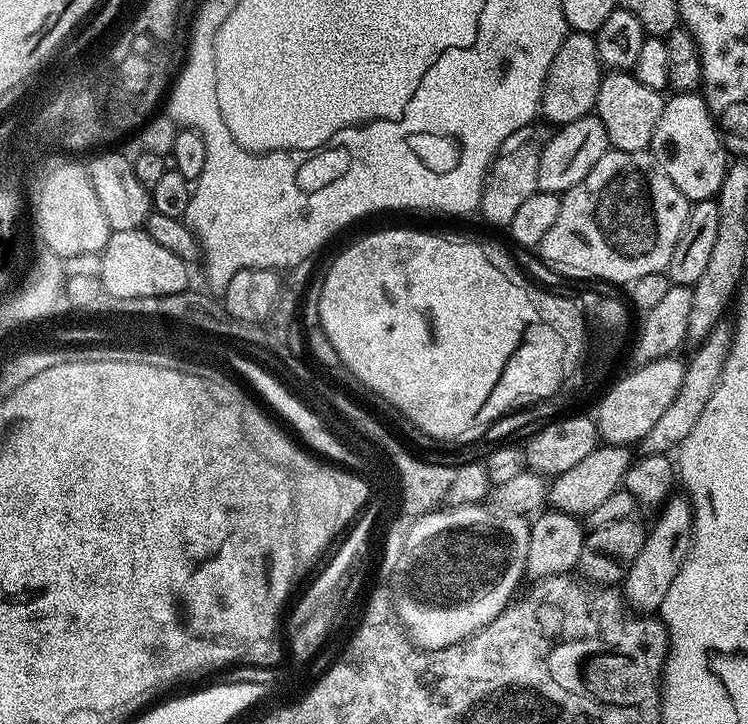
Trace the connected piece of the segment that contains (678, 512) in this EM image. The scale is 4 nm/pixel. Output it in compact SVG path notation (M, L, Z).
M676 494L663 507L664 514L656 526L647 533L638 558L634 558L634 566L626 574L622 591L623 603L636 614L656 614L662 606L662 598L670 591L670 582L678 578L678 570L682 570L682 562L686 562L688 551L692 545L692 508L683 495Z

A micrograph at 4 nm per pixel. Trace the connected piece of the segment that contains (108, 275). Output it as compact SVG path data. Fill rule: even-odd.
M140 228L113 231L101 255L99 278L114 298L143 298L151 295L178 294L187 289L189 265L178 254L170 254L166 246L154 242L147 230Z

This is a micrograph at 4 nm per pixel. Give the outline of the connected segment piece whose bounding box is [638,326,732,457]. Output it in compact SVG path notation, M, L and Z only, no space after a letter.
M718 326L708 339L703 341L699 347L701 349L693 356L692 361L687 361L682 378L682 387L678 389L678 395L674 398L674 402L670 402L670 407L659 416L658 423L646 433L646 438L642 438L639 442L638 451L640 451L641 457L668 456L675 453L679 449L680 443L686 438L686 434L690 434L690 430L694 430L694 426L698 426L698 418L702 418L702 410L706 410L706 402L710 402L710 398L720 381L720 374L724 369L724 359L728 357L731 343L732 332L729 329L724 329L724 326Z

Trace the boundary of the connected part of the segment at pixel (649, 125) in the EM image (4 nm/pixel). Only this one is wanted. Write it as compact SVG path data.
M631 71L613 72L605 75L600 81L598 98L594 115L606 126L609 145L618 152L643 152L651 145L654 138L654 126L658 126L658 118L662 118L665 97L661 93L650 90L650 86L642 86L638 78Z

